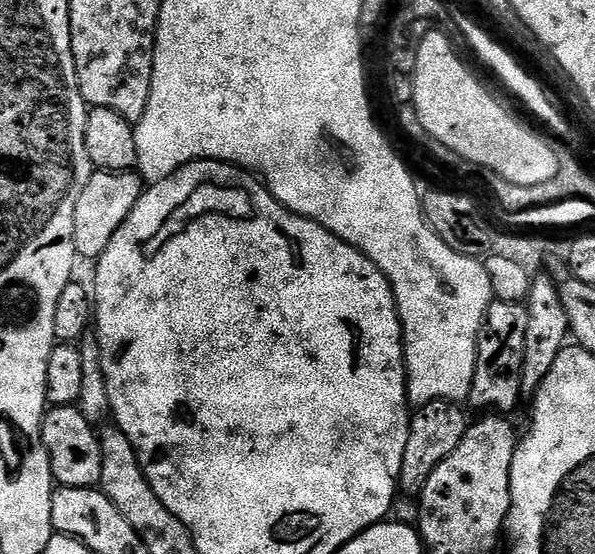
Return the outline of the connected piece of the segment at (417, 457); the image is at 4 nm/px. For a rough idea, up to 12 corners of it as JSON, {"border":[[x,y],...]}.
{"border":[[454,400],[411,413],[398,485],[421,495],[464,440]]}

